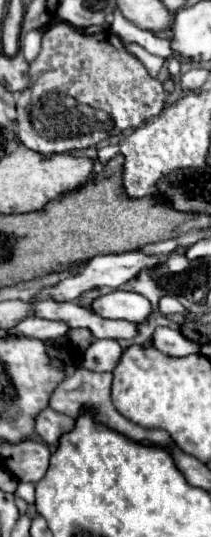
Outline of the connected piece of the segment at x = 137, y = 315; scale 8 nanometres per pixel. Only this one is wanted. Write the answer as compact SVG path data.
M112 291L92 303L94 313L106 319L124 319L132 323L144 323L152 315L152 303L132 291Z

